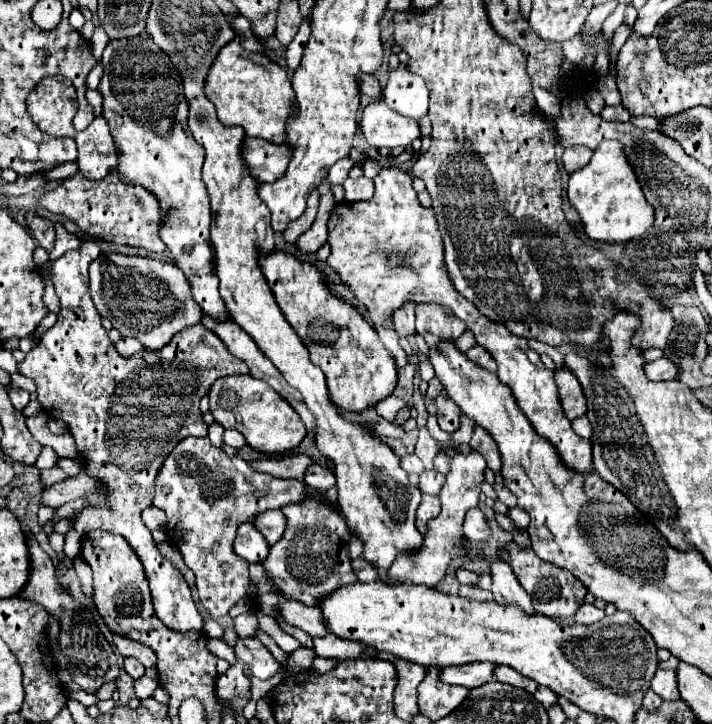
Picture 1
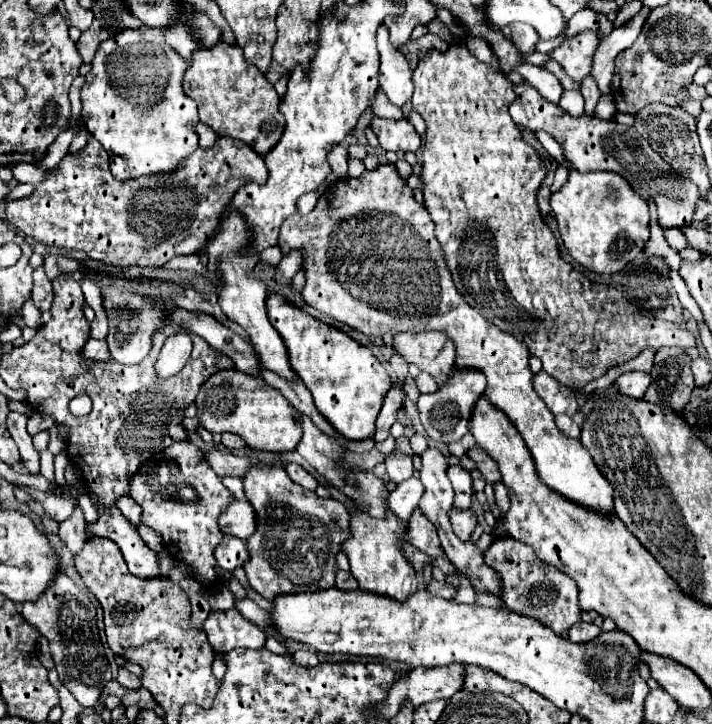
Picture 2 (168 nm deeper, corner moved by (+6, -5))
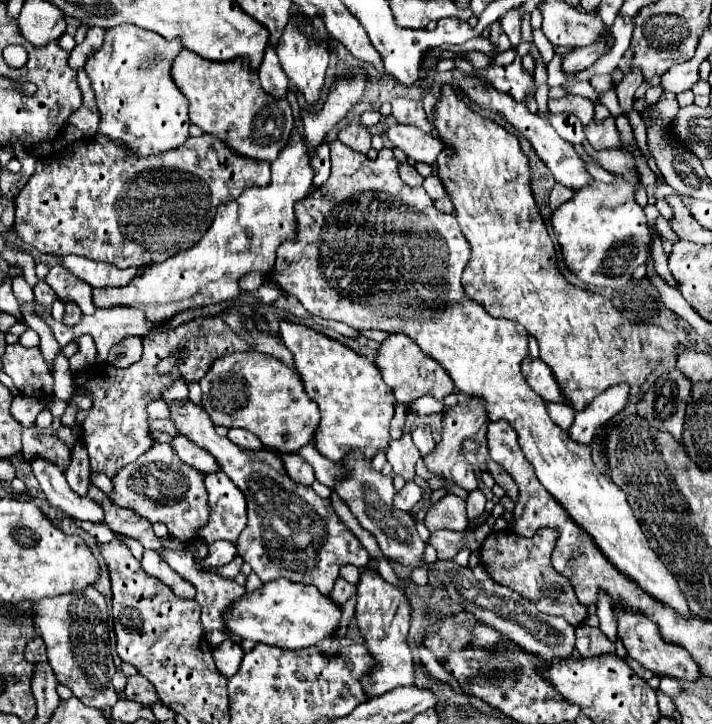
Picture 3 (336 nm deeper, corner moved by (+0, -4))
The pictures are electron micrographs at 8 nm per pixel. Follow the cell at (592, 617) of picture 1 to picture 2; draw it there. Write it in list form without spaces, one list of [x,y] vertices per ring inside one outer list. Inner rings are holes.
[[[578,621],[570,631],[568,631],[568,639],[574,641],[574,643],[586,643],[586,641],[592,641],[600,635],[600,627],[594,625],[594,623],[584,623],[584,621]]]

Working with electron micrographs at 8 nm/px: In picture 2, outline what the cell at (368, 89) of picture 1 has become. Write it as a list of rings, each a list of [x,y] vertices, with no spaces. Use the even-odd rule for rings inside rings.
[[[381,90],[376,91],[370,109],[372,109],[372,113],[378,115],[378,117],[386,117],[386,119],[402,119],[402,109],[396,107],[396,105],[392,105],[392,103],[388,101],[388,97],[384,95],[384,91]]]

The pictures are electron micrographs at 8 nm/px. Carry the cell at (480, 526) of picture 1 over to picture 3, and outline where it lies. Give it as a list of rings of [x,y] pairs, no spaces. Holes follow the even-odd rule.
[[[444,494],[424,518],[424,524],[430,532],[438,530],[466,530],[468,516],[466,516],[466,502],[456,494]]]

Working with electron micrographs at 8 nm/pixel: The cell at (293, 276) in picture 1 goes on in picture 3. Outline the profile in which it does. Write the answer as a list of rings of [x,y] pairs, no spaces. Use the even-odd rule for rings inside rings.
[[[292,322],[280,324],[280,338],[294,356],[294,366],[302,376],[306,394],[318,404],[322,420],[312,438],[314,448],[328,460],[344,460],[352,450],[360,450],[366,460],[372,460],[390,444],[390,420],[394,416],[394,398],[384,386],[382,374],[374,362],[356,354],[344,344],[326,338],[324,334]]]

